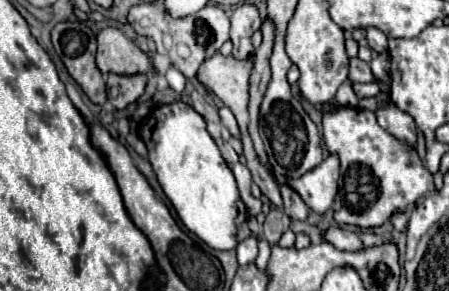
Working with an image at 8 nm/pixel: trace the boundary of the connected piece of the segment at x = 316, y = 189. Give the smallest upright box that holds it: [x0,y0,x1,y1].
[274,154,340,214]

